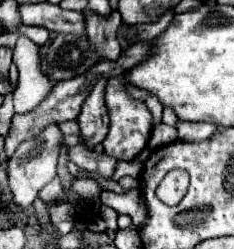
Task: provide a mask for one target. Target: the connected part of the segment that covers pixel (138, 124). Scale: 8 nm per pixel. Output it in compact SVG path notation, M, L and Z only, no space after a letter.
M111 77L108 79L105 89L105 103L111 115L111 127L109 133L103 141L103 149L107 155L115 157L115 159L123 159L123 161L133 161L133 157L137 157L151 135L151 113L147 107L141 105L141 101L133 101L127 93L125 93L125 85L121 77Z

